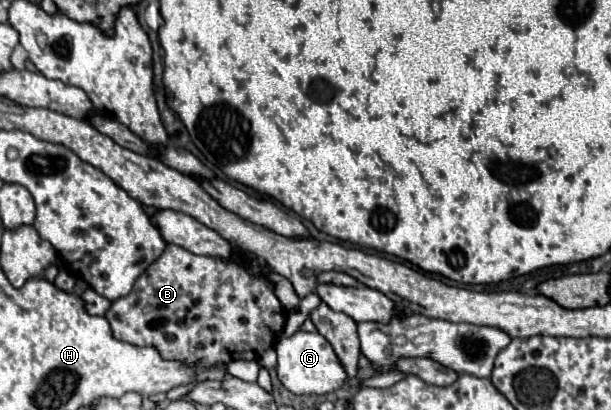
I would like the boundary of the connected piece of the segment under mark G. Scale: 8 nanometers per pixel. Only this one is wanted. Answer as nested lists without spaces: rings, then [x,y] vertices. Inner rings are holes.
[[[296,332],[294,336],[280,338],[276,344],[276,354],[278,354],[278,364],[276,372],[286,390],[292,394],[328,394],[340,388],[346,380],[346,372],[342,364],[338,362],[332,346],[324,336],[318,332]]]

